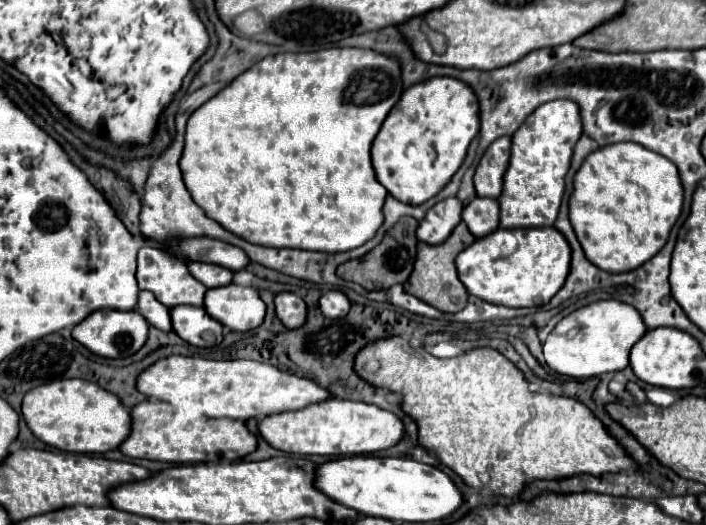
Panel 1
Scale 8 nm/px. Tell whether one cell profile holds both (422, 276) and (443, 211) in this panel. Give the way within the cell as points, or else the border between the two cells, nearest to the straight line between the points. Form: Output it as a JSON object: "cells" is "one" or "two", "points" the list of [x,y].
{"cells":"two","points":[[418,242],[427,243],[427,245],[440,245],[451,236],[455,227],[462,222]]}

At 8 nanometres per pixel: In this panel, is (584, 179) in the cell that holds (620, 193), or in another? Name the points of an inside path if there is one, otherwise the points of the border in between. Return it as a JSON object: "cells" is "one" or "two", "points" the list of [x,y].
{"cells":"one","points":[[592,196],[586,180]]}

